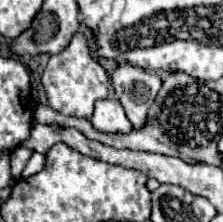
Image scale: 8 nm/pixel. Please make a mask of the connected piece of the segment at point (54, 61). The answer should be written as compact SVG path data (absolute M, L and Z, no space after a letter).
M76 34L66 50L50 56L48 66L44 68L40 80L42 80L44 92L46 92L48 104L64 116L92 118L96 100L108 98L108 74L98 64L98 60L92 56L90 44L84 34Z

